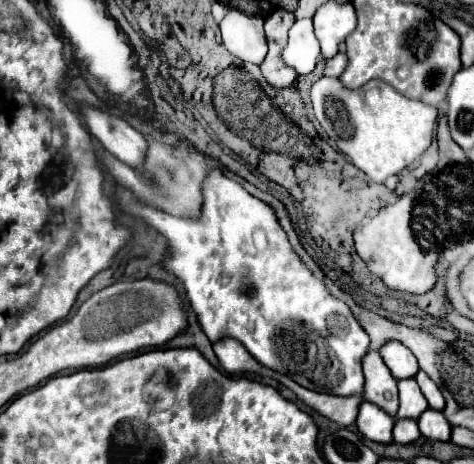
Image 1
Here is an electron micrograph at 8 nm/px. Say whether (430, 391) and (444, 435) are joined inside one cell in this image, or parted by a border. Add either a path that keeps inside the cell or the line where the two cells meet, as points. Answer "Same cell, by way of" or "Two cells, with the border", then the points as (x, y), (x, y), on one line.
Two cells, with the border (430, 407), (433, 410), (443, 411)

